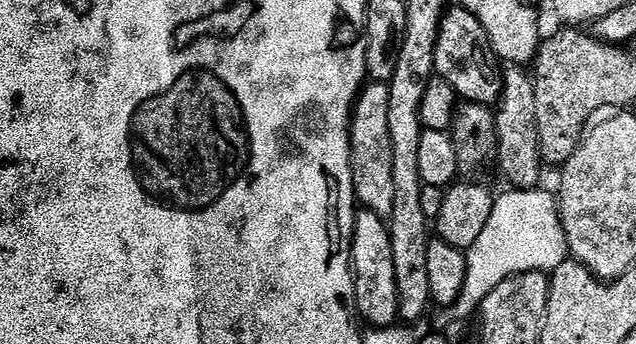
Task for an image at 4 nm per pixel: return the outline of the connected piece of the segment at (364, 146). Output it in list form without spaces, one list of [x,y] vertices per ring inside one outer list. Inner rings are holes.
[[[370,81],[363,85],[350,119],[350,166],[357,204],[387,219],[392,215],[396,195],[392,184],[392,137],[388,135],[389,94],[390,87],[385,81]]]

